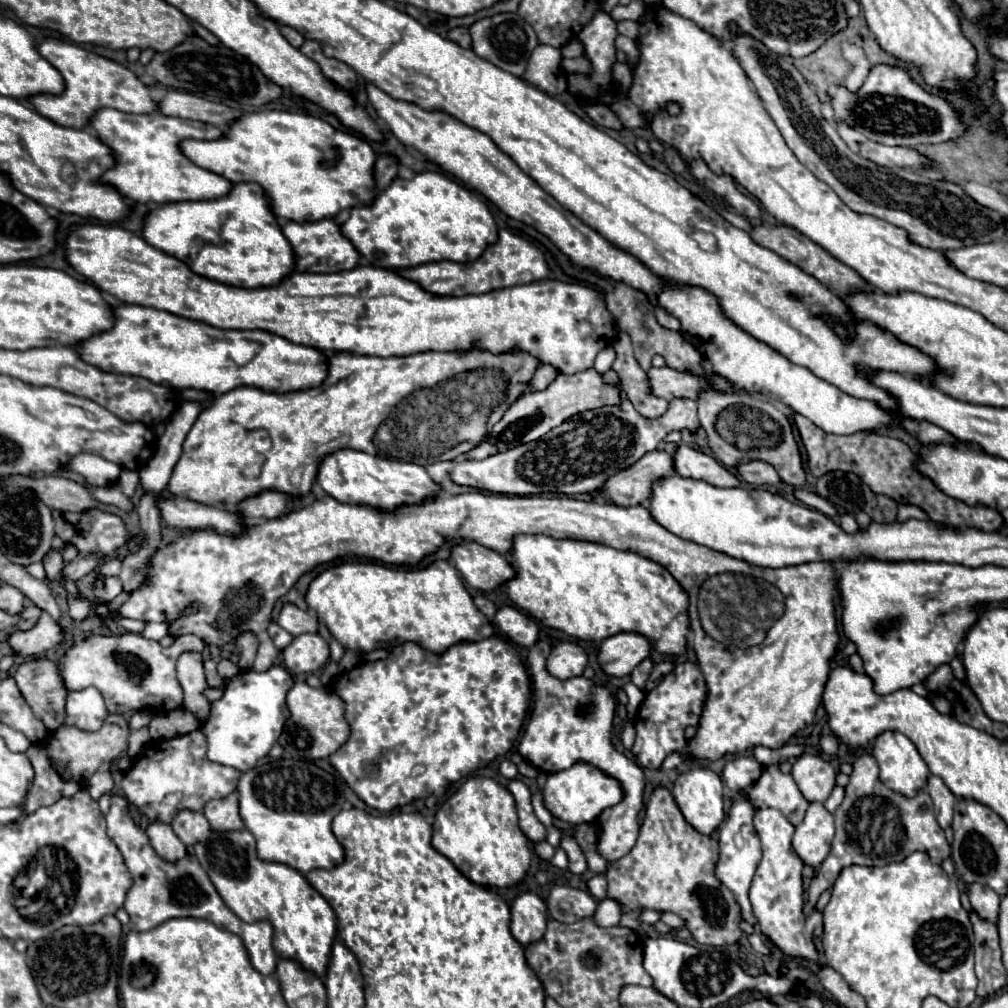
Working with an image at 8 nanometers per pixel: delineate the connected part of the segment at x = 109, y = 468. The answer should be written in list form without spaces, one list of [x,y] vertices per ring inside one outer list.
[[[78,453],[70,463],[70,471],[76,471],[86,477],[88,483],[92,485],[112,485],[118,481],[120,467],[96,453]]]

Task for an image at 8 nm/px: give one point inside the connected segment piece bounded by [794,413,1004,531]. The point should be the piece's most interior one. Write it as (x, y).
(886, 465)

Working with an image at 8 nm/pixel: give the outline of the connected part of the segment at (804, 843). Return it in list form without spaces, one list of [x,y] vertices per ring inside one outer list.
[[[810,803],[804,821],[796,827],[792,847],[806,865],[818,867],[828,851],[835,835],[834,815],[826,811],[824,803]]]

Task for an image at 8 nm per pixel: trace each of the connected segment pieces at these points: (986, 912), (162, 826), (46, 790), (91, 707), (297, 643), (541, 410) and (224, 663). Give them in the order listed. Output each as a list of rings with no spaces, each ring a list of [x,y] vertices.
[[[970,883],[968,897],[972,903],[972,909],[978,915],[984,915],[984,919],[998,919],[998,907],[1000,907],[1000,895],[982,883]]]
[[[160,819],[150,821],[146,827],[146,835],[150,837],[152,847],[156,849],[156,853],[162,859],[168,859],[174,863],[176,859],[182,859],[186,855],[184,843],[176,837],[176,833],[172,831],[172,827],[168,823],[162,823]]]
[[[32,745],[26,751],[26,755],[28,755],[34,771],[36,771],[36,777],[34,777],[32,789],[26,795],[26,807],[24,807],[22,817],[28,817],[36,809],[52,805],[62,797],[72,797],[82,789],[80,783],[64,781],[62,777],[58,777],[56,769],[52,767],[52,763],[46,755],[46,749],[42,745]]]
[[[86,687],[82,691],[68,691],[66,715],[74,727],[82,731],[96,731],[102,727],[108,711],[100,691]]]
[[[302,633],[282,653],[286,669],[294,673],[314,673],[330,659],[328,641],[320,633]]]
[[[584,369],[584,371],[578,371],[574,375],[560,373],[544,391],[526,391],[506,411],[506,415],[492,427],[492,435],[484,443],[474,447],[468,455],[472,459],[484,459],[488,455],[502,453],[506,449],[522,445],[522,441],[524,443],[538,441],[550,429],[562,425],[564,421],[572,419],[578,413],[584,413],[584,411],[590,411],[590,409],[598,409],[598,407],[606,407],[606,405],[620,405],[620,391],[622,389],[618,385],[606,383],[604,377],[596,369]]]
[[[222,659],[220,663],[218,663],[218,673],[220,673],[220,677],[222,679],[232,679],[232,677],[236,677],[238,673],[240,673],[240,669],[238,669],[238,665],[236,663],[232,663],[230,659]]]

